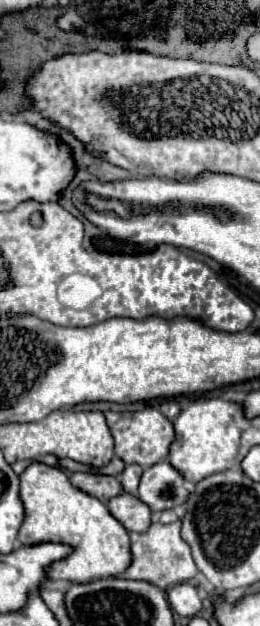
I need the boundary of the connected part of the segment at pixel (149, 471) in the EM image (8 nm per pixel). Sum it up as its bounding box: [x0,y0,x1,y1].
[138,460,188,512]

